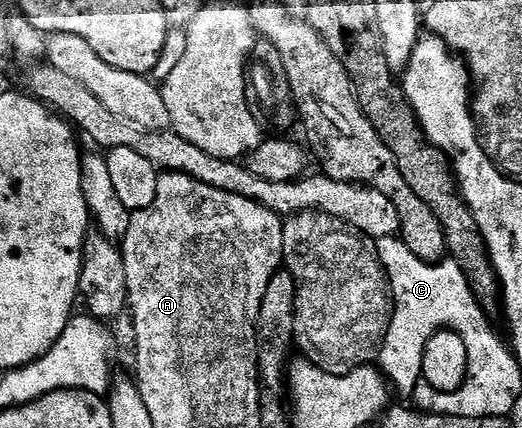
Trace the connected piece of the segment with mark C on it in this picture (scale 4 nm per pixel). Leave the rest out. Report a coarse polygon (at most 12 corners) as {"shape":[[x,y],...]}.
{"shape":[[376,241],[392,297],[381,371],[413,397],[424,350],[490,324],[462,267]]}

